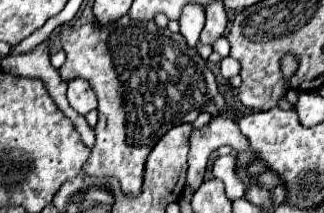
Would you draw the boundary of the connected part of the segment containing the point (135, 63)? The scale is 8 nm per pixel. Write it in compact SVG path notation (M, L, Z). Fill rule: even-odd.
M123 16L107 26L83 24L79 28L65 30L61 34L63 50L67 54L65 64L59 68L63 80L73 80L73 76L85 78L99 100L99 122L95 126L95 146L91 156L83 166L89 176L117 176L125 194L137 194L143 184L145 160L157 140L173 126L183 122L195 122L199 112L207 110L211 116L225 110L225 100L217 90L217 82L207 62L199 56L195 48L189 48L181 34L173 34L169 28L159 28L153 20L131 20ZM125 92L129 92L129 132L125 114Z

